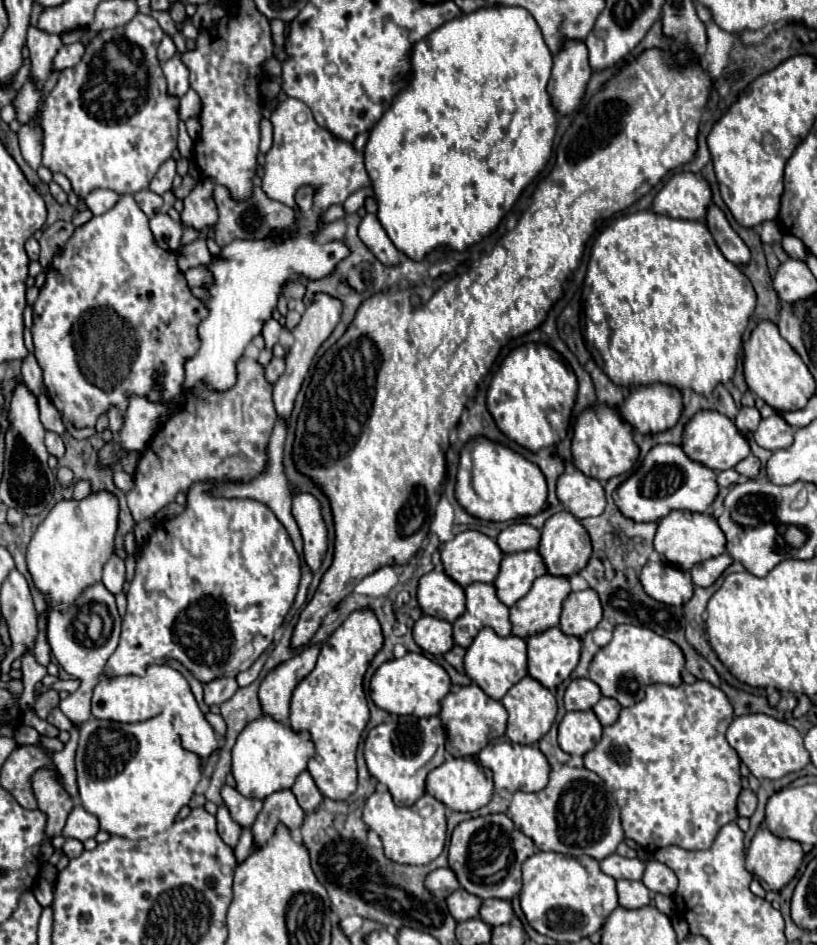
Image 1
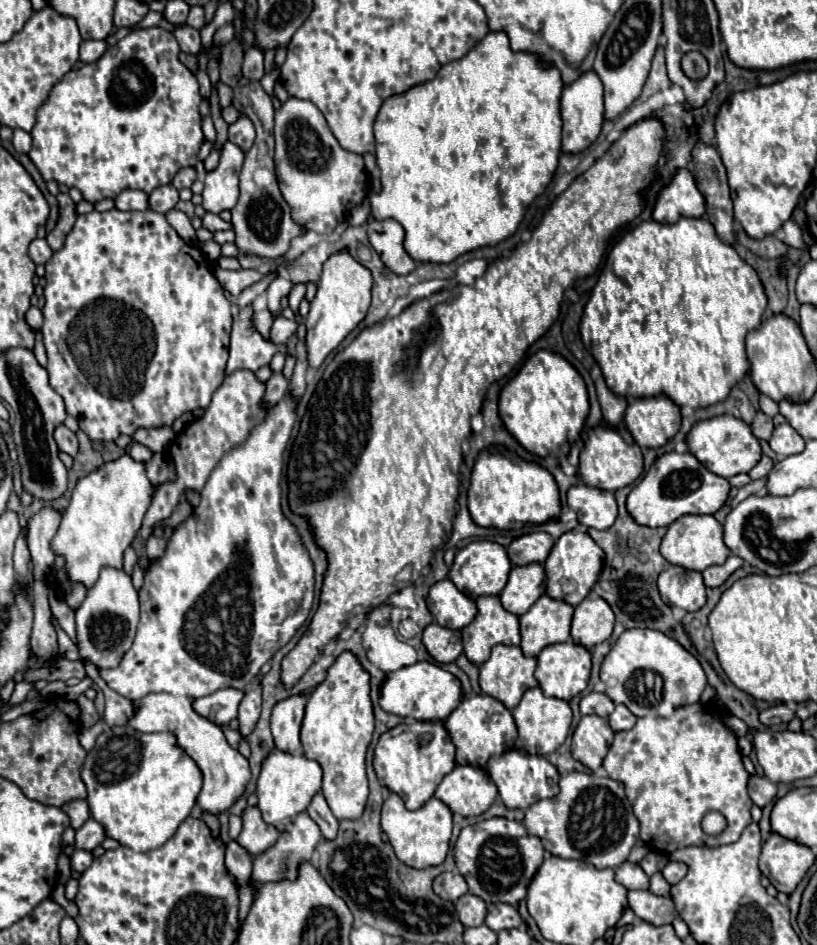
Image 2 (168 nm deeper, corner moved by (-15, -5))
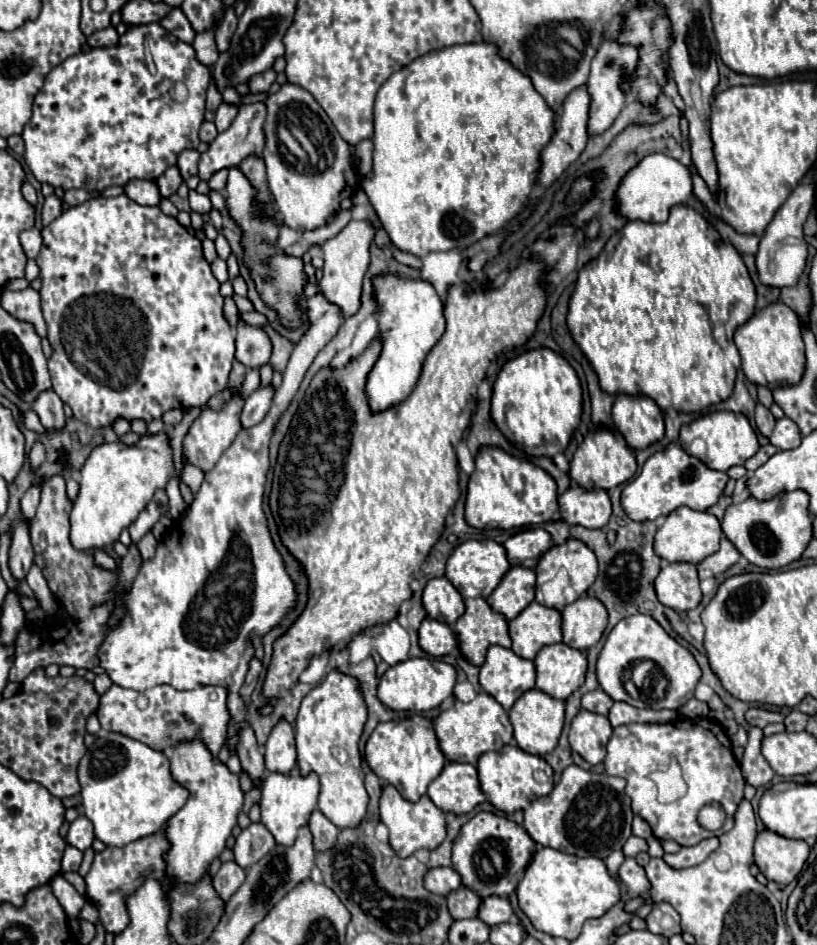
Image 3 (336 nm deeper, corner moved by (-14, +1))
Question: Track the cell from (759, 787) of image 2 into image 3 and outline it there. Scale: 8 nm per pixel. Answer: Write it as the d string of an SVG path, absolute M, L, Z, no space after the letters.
M751 727L749 743L747 743L745 753L743 753L741 761L739 761L745 781L749 785L753 785L753 787L767 785L773 779L773 771L771 771L769 763L761 755L761 739L763 737L763 731L759 727Z

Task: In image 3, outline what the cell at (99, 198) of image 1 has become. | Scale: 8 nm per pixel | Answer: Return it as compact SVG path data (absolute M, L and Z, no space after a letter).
M129 181L125 185L125 195L139 205L159 205L159 189L155 181Z

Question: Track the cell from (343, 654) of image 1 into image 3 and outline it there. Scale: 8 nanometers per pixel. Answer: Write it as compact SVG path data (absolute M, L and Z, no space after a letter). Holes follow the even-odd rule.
M337 669L329 675L301 701L299 715L295 719L295 741L297 741L297 765L303 775L315 771L321 781L319 809L337 827L355 827L365 817L367 811L367 791L361 775L361 755L359 739L363 725L367 721L367 705L363 701L363 691L359 679L349 677ZM333 751L345 753L345 757L335 757Z

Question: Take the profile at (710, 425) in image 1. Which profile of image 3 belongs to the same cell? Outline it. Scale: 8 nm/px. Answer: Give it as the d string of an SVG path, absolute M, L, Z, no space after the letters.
M713 411L713 413L707 413L707 415L695 419L689 425L681 427L679 443L685 451L689 449L693 439L703 439L705 441L707 451L699 459L709 469L715 469L715 471L727 471L733 465L745 465L745 461L749 457L753 457L759 449L757 435L755 435L753 427L749 425L749 419L743 413L733 413L733 411Z

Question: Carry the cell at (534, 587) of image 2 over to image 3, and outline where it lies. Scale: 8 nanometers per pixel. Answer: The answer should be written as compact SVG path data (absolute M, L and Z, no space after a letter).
M511 567L497 589L487 597L489 605L503 613L509 621L517 617L535 599L535 571L527 567Z

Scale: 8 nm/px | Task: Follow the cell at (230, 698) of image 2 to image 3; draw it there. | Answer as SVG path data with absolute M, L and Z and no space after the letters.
M111 685L111 689L101 697L97 717L105 731L117 731L129 735L159 751L171 749L171 745L179 741L187 741L191 727L193 735L203 737L203 741L207 741L207 747L215 755L219 753L225 741L227 725L231 721L231 713L227 709L227 689L213 685L199 687L193 691L177 691L171 689L169 685L157 685L145 689L143 693Z

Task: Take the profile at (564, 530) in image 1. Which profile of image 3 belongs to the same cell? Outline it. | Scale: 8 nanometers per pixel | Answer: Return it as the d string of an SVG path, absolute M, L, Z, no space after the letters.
M569 537L563 545L551 547L535 567L537 587L553 579L561 567L567 569L571 575L571 585L563 591L565 603L573 603L591 587L591 583L597 577L595 553L583 541L573 537Z

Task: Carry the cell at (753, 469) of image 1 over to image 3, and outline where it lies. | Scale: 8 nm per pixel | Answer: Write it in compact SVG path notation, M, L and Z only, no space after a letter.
M765 445L765 447L761 447L747 463L745 463L745 469L749 471L749 473L753 473L757 467L761 467L771 455L775 455L777 453L777 447L773 447L773 445Z

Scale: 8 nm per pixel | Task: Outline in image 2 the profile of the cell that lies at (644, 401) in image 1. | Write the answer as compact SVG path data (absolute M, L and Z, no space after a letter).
M668 397L632 399L624 413L624 421L640 447L658 449L680 429L680 409Z

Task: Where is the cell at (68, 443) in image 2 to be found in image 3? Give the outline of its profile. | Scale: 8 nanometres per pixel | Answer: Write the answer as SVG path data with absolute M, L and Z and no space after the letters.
M53 389L47 393L41 393L37 401L33 403L33 411L39 415L41 425L47 431L61 431L65 427L65 413L63 413L63 401L57 397Z

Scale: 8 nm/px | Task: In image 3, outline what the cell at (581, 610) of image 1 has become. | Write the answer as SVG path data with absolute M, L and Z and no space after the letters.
M583 595L563 609L563 643L587 651L607 627L607 609L597 597Z

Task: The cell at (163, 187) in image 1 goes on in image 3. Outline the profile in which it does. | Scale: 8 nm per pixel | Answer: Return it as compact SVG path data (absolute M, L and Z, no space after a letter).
M187 149L179 155L179 161L177 161L177 167L181 171L181 177L187 181L189 177L197 175L197 165L199 165L199 153L195 149Z

